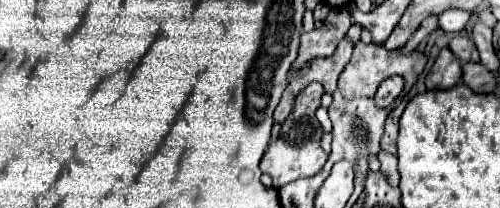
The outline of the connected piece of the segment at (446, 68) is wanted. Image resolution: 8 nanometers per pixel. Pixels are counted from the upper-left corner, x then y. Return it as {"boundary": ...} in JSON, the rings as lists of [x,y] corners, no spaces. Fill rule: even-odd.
{"boundary":[[[443,48],[425,78],[427,90],[455,86],[461,80],[461,66],[461,60],[457,60],[453,52],[449,52],[449,48]]]}

